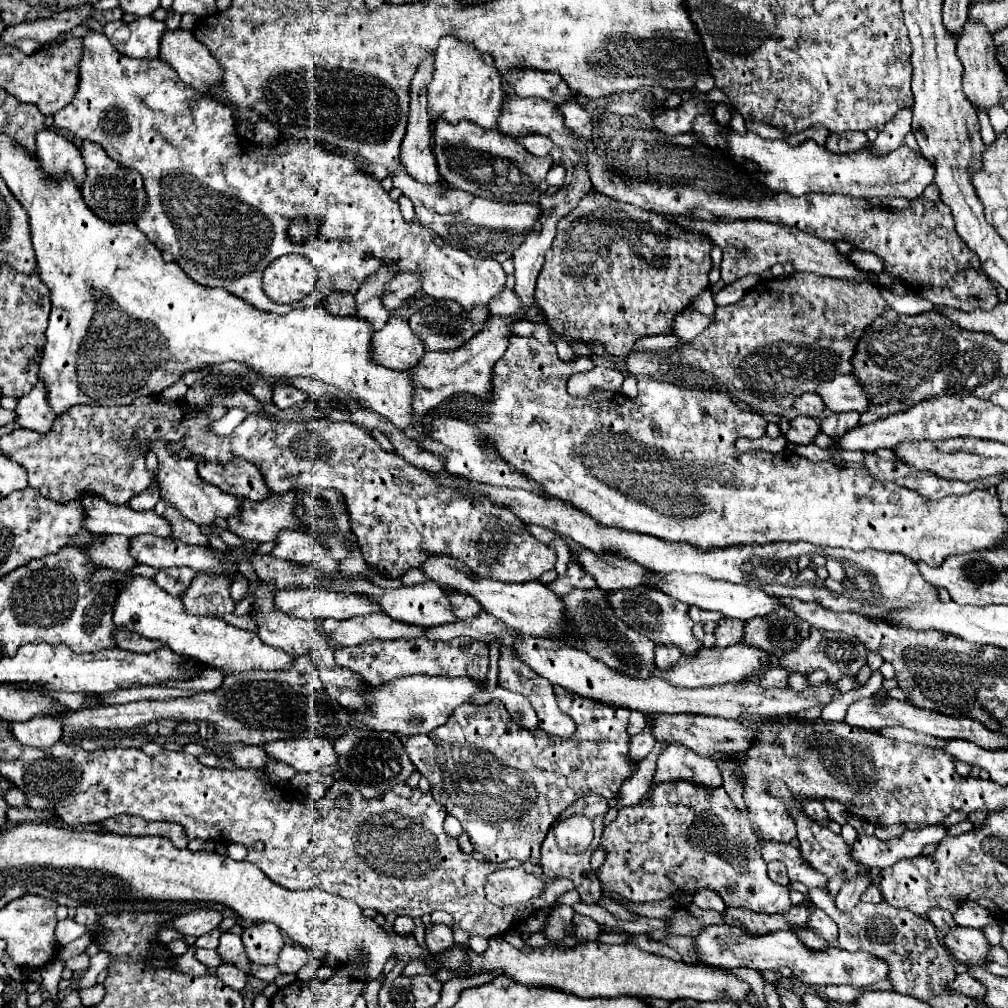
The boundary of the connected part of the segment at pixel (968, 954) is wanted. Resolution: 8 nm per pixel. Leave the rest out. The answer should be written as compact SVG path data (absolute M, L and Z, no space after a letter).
M956 926L952 932L942 936L942 942L958 962L972 962L980 966L988 960L988 940L976 928Z

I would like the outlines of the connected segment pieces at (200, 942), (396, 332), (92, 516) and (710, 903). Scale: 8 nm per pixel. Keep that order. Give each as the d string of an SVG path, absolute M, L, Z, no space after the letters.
M215 929L210 932L208 935L203 935L197 938L195 944L199 948L204 949L216 949L219 944L219 937L221 936L221 932L219 929Z
M390 316L384 328L372 336L372 356L386 368L406 370L422 360L424 346L406 320Z
M78 496L84 508L84 528L96 534L122 534L126 538L152 534L160 538L172 536L170 524L156 512L136 512L130 506L116 506L100 500L100 496Z
M702 888L700 892L694 892L694 904L700 908L712 908L718 912L724 912L726 904L720 900L720 896L716 896L716 892L712 892L710 888Z

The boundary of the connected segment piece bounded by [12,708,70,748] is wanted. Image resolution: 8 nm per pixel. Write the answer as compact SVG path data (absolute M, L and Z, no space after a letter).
M68 708L64 712L42 712L40 716L34 716L34 720L12 722L12 732L22 744L34 748L50 748L54 742L60 740L62 732L60 720L68 712L70 712Z

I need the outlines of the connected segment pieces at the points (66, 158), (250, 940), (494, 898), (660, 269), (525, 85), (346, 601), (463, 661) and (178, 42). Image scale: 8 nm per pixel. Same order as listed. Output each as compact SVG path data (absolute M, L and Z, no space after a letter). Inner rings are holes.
M54 130L36 134L36 158L48 178L62 180L66 174L74 178L78 188L84 184L84 160L80 150Z
M252 924L242 932L246 954L256 964L276 964L284 938L276 924Z
M504 868L488 876L484 890L488 902L496 906L514 906L538 898L546 888L546 880L524 870Z
M588 192L580 204L570 210L560 222L558 222L558 230L556 230L556 238L552 242L552 250L554 250L554 258L544 262L544 268L538 276L538 284L536 284L536 292L534 292L534 298L536 298L536 306L538 310L544 314L544 320L548 322L548 326L560 336L560 338L566 338L566 340L572 340L572 342L586 342L586 344L594 344L594 342L600 342L604 344L604 352L608 356L626 356L634 342L642 336L656 336L656 334L672 334L672 320L676 318L676 314L680 314L684 308L690 306L690 302L704 290L710 286L708 280L708 274L711 269L710 250L712 250L712 242L704 236L698 236L698 234L686 234L682 232L678 226L670 224L664 214L656 214L656 212L648 212L648 210L642 210L642 208L636 208L632 204L624 204L624 202L618 202L614 198L608 198L604 194L598 194L598 192ZM628 238L638 238L638 252L636 248L628 242Z
M512 70L502 76L502 82L512 84L516 96L536 96L562 104L572 98L568 84L564 84L560 74L538 72L538 70Z
M304 588L304 590L276 590L276 608L298 618L334 618L346 620L350 616L382 612L370 596L356 592L340 592L336 588Z
M454 638L450 642L420 640L366 640L364 644L338 648L334 652L336 664L360 674L362 682L376 686L400 676L428 674L428 676L468 676L474 680L486 680L488 672L488 644L472 638Z
M164 30L160 40L160 60L172 66L184 84L190 84L204 94L210 94L216 80L222 76L222 68L208 48L194 40L186 30Z

